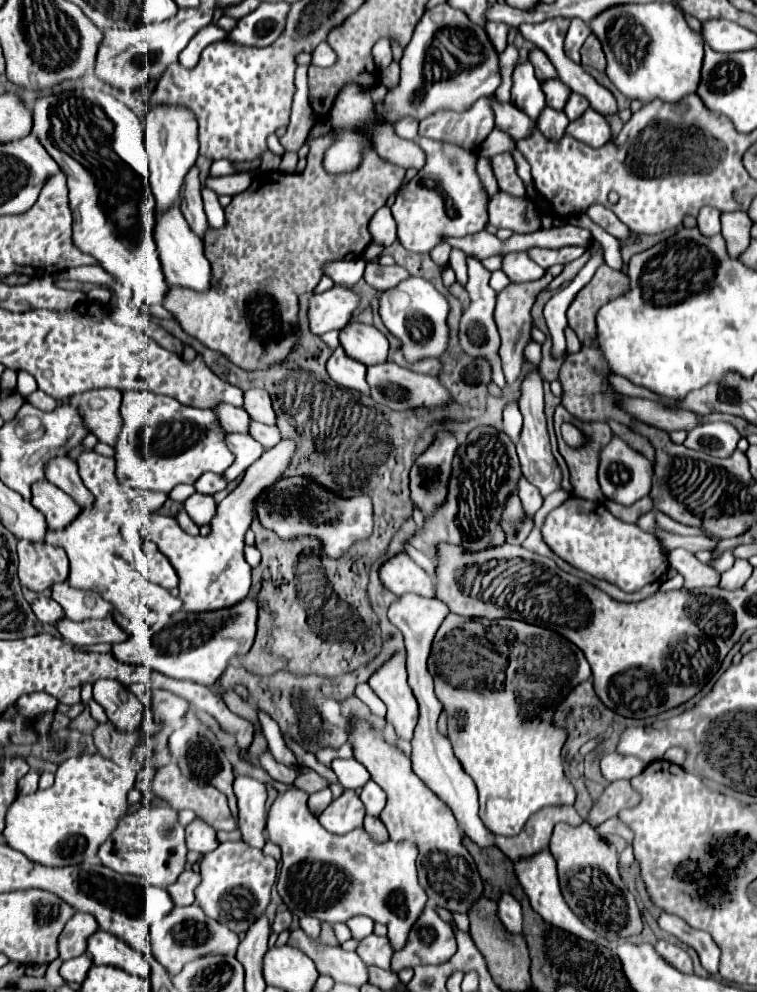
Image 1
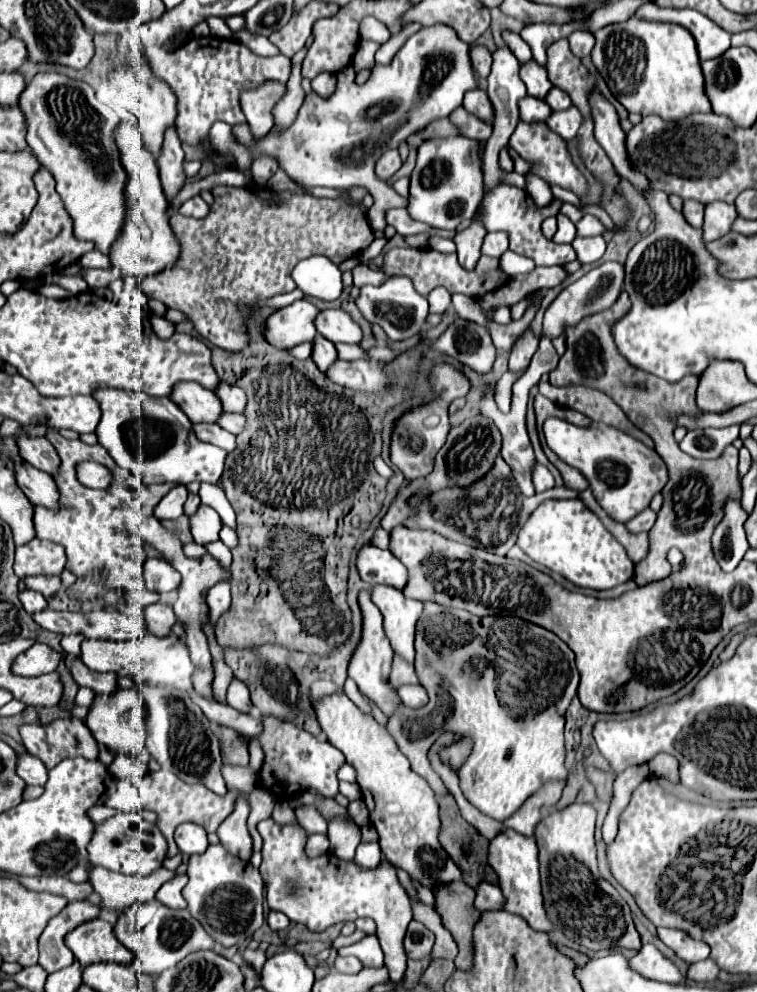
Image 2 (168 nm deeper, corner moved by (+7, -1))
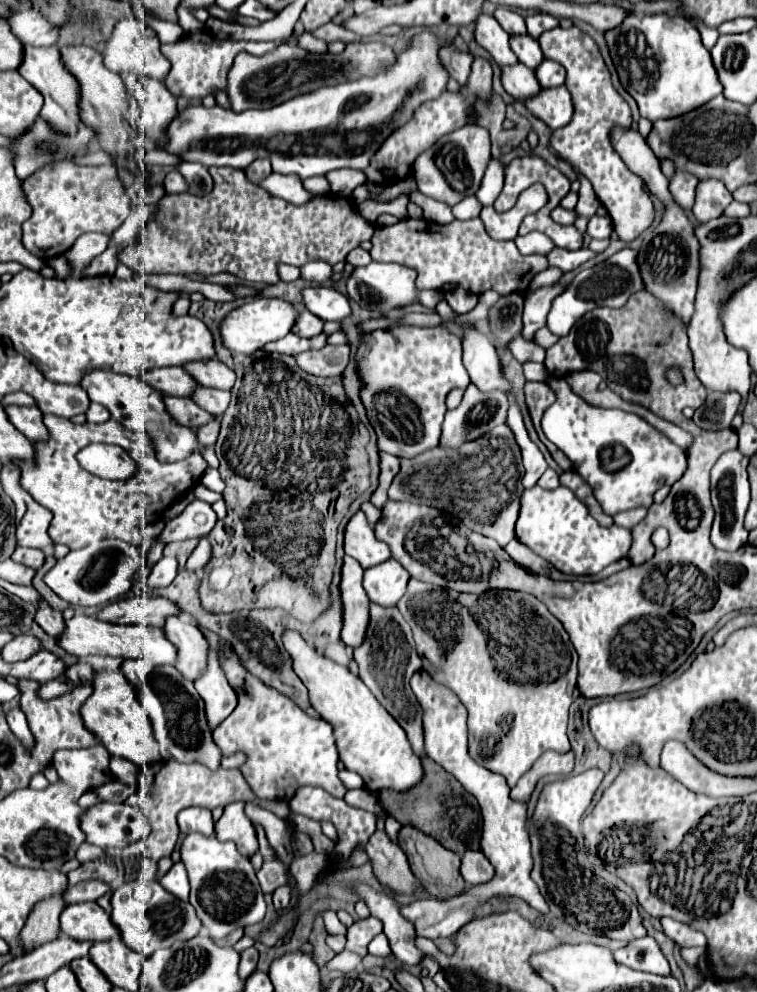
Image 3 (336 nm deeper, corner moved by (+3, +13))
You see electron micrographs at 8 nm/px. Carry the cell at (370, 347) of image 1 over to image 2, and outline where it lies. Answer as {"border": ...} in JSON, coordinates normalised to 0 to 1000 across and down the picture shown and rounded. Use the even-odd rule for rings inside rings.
{"border":[[[427,311],[416,320],[416,332],[437,346],[466,346],[480,342],[477,330],[453,311]]]}

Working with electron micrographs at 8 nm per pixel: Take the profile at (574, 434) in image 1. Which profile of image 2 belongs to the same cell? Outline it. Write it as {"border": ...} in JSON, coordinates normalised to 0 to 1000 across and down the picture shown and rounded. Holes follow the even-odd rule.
{"border":[[[728,420],[717,426],[717,439],[723,451],[741,465],[768,475],[768,479],[778,485],[778,493],[783,495],[789,507],[807,523],[818,527],[828,527],[855,513],[863,499],[871,497],[884,485],[876,463],[863,453],[815,430],[789,424],[783,424],[778,430],[760,430],[744,422]]]}

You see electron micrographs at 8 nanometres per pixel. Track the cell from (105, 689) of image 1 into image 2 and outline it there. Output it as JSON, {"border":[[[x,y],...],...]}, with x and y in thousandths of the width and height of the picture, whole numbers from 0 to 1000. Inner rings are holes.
{"border":[[[89,660],[89,674],[96,680],[96,684],[110,691],[123,695],[125,699],[147,699],[149,695],[155,695],[155,680],[147,678],[128,678],[120,676],[115,670],[110,670],[104,660]]]}

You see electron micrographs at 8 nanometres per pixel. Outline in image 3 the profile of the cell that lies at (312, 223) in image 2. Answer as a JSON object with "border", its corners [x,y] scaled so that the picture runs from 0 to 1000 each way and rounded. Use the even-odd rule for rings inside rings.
{"border":[[[276,168],[284,189],[273,199],[252,197],[218,197],[213,213],[194,225],[194,237],[186,245],[170,247],[157,255],[157,263],[165,265],[178,275],[229,275],[229,277],[266,277],[276,279],[284,275],[308,275],[318,281],[334,285],[363,287],[369,285],[369,265],[398,269],[408,261],[429,261],[435,265],[448,265],[461,253],[474,249],[480,243],[490,243],[495,229],[477,219],[472,207],[458,199],[443,197],[416,197],[403,207],[384,207],[376,201],[358,199],[342,186],[326,182],[321,170],[308,168]]]}

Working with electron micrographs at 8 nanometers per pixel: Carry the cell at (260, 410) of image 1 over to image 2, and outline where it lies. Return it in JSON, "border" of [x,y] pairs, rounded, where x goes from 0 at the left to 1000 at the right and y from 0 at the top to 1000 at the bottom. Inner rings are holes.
{"border":[[[289,386],[284,390],[284,398],[289,400],[292,408],[295,408],[295,414],[310,414],[310,416],[321,416],[324,412],[324,394],[316,392],[313,388],[303,388],[303,386]]]}

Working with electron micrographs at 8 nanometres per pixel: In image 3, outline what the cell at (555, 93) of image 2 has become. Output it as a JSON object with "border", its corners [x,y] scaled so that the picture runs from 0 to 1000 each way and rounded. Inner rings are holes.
{"border":[[[720,59],[720,61],[709,68],[707,76],[709,76],[709,82],[715,84],[717,90],[746,86],[746,70],[744,70],[738,64],[733,64],[733,61]]]}

